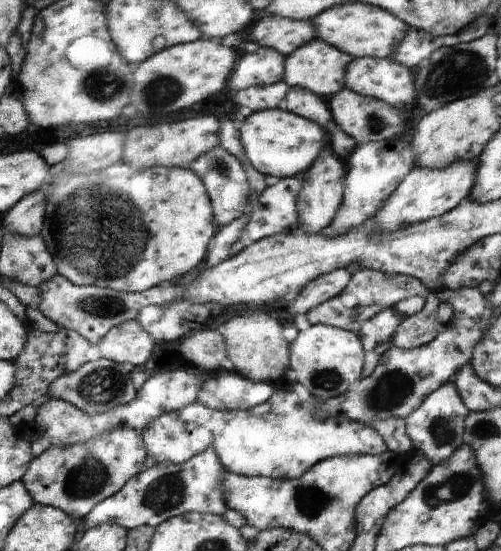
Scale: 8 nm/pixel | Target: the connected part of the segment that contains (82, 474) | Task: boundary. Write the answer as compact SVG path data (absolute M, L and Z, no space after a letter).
M123 427L86 443L50 447L33 458L21 482L34 502L61 509L71 517L86 518L97 503L117 494L130 478L141 473L147 455L143 437L134 428Z

